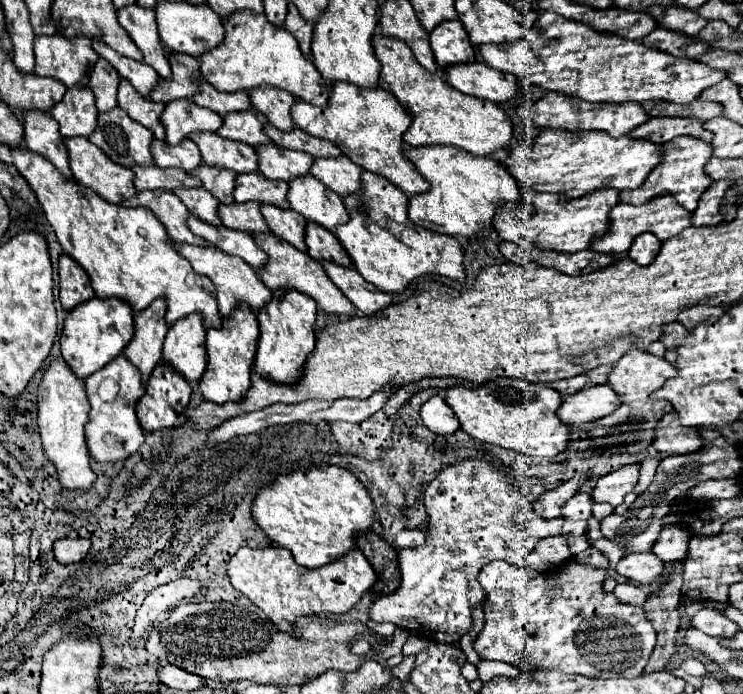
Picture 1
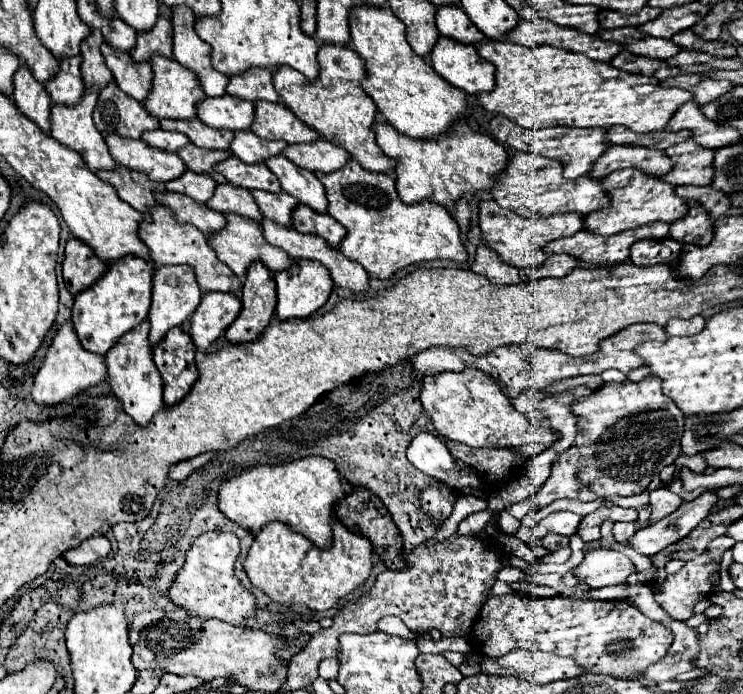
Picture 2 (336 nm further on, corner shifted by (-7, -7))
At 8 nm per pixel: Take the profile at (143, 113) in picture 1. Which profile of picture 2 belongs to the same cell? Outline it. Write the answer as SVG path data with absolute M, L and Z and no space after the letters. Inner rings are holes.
M103 44L101 52L105 56L107 68L113 72L117 86L137 102L145 104L153 88L151 64L133 64L129 54L117 52L115 48L109 48L109 44Z

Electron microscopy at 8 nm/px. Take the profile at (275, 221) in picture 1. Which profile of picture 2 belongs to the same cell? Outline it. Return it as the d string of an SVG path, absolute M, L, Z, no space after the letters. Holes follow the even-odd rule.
M253 190L251 192L259 210L263 212L265 218L273 220L279 226L291 228L291 216L293 210L297 208L297 200L293 200L293 196L281 192L281 194L271 194L271 192L263 192L263 190Z

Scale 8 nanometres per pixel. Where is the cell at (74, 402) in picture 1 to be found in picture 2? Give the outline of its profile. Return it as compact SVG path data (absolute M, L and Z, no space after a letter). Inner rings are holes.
M65 322L59 332L53 338L53 344L47 350L47 356L35 376L35 384L33 384L33 400L39 406L57 406L65 400L71 400L75 396L79 396L81 392L85 392L89 386L97 386L107 378L107 366L105 366L105 358L91 354L87 350L81 348L77 334L73 332L71 322Z

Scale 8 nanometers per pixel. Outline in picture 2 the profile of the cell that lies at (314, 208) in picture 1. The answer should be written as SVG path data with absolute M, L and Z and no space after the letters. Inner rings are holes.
M285 156L269 158L265 164L279 178L281 188L287 194L295 196L301 204L313 208L315 212L321 212L321 214L327 212L327 196L325 196L323 184L313 172L299 168Z

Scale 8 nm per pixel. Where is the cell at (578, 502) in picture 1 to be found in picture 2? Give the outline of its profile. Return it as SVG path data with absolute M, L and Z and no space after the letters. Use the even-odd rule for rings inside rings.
M561 510L561 512L553 512L547 518L543 518L535 528L533 528L533 536L543 538L549 532L555 534L563 534L563 536L571 536L577 532L581 524L581 516L569 510Z

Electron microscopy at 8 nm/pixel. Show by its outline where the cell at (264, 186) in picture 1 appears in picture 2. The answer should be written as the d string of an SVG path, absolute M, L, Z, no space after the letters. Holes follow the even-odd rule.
M235 156L217 164L215 172L223 174L229 184L247 188L247 190L265 190L265 192L281 192L277 176L269 172L265 164L245 164Z

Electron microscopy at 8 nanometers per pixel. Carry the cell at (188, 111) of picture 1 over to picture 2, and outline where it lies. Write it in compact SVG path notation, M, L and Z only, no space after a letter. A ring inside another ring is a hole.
M157 56L157 60L153 60L153 68L155 82L149 100L145 100L147 112L157 120L195 120L197 104L205 100L205 92L197 88L197 80L193 80L193 74L187 68L181 68L175 60L165 60L165 56Z

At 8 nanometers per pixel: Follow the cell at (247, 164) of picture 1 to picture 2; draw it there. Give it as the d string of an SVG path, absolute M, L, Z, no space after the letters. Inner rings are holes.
M161 120L163 130L173 130L185 134L195 146L205 150L229 150L229 144L233 140L233 132L221 132L215 128L209 128L201 120Z

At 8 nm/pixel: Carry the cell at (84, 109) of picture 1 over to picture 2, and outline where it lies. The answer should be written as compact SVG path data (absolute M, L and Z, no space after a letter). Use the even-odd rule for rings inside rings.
M75 56L73 60L61 60L59 74L45 84L53 104L75 106L81 102L85 94L85 84L79 68L81 68L81 56Z

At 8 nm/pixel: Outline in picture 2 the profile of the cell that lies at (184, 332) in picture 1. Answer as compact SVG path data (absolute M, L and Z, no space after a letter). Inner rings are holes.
M211 292L201 298L201 304L191 316L189 336L197 350L205 352L237 318L241 302L237 296L221 296L221 292Z

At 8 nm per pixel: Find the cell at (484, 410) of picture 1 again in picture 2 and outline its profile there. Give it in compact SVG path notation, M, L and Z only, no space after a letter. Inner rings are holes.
M467 368L465 372L457 374L457 372L443 372L437 376L425 376L423 380L423 390L421 390L421 404L425 408L425 412L431 416L435 430L447 438L447 440L455 440L455 442L463 442L471 448L485 448L485 446L493 446L493 448L519 448L519 446L527 446L527 444L543 444L543 446L553 446L555 442L559 442L559 434L553 432L547 426L533 426L531 420L517 412L511 404L511 398L505 394L505 388L501 384L497 384L497 380L493 380L489 374L475 370L475 368Z

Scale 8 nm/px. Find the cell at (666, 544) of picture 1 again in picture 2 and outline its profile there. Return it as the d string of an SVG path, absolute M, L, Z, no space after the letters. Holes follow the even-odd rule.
M705 490L699 498L691 502L683 502L673 514L663 520L639 528L633 538L629 538L629 546L643 556L653 556L667 546L683 540L689 532L707 518L709 508L717 502L717 496L711 490Z

